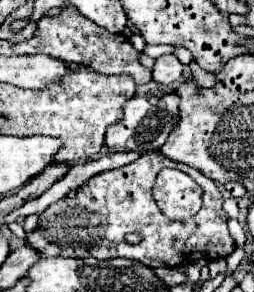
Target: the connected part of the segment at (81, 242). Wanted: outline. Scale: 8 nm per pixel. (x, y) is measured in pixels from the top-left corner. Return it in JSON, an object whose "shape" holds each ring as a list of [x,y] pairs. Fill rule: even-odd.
{"shape":[[[144,153],[134,163],[120,169],[102,171],[88,179],[82,187],[68,193],[64,199],[52,203],[38,217],[38,227],[26,233],[26,245],[40,253],[42,259],[48,257],[72,257],[72,259],[114,259],[128,257],[138,259],[146,267],[180,267],[198,259],[220,259],[234,251],[234,239],[226,227],[228,215],[222,211],[222,195],[216,183],[200,171],[174,163],[162,153]],[[164,167],[174,167],[184,171],[203,190],[202,209],[184,221],[168,219],[156,205],[152,197],[152,187],[156,175]],[[130,231],[140,231],[142,241],[138,245],[128,245],[124,235]]]}

